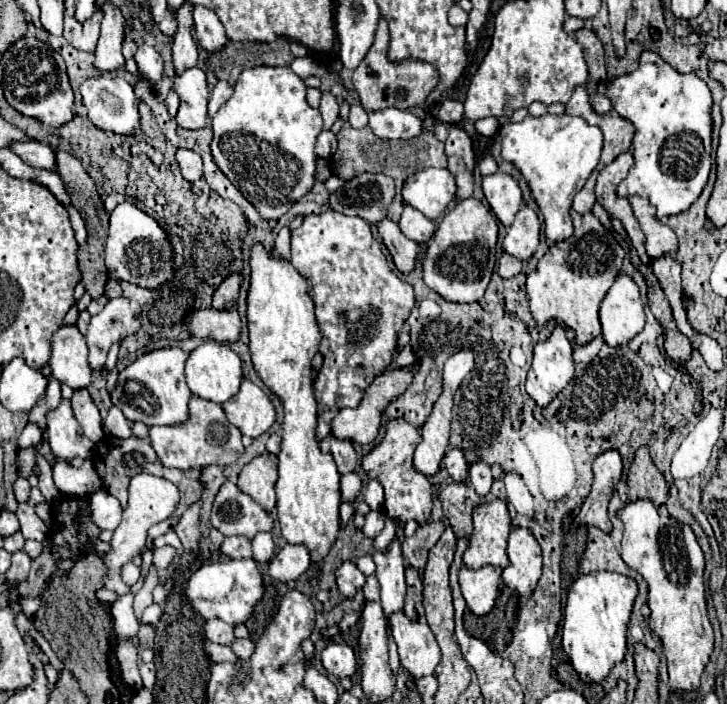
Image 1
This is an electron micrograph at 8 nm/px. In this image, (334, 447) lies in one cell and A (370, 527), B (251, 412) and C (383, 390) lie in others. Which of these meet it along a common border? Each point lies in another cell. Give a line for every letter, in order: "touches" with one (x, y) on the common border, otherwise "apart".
A: apart
B: apart
C: touches (340, 439)

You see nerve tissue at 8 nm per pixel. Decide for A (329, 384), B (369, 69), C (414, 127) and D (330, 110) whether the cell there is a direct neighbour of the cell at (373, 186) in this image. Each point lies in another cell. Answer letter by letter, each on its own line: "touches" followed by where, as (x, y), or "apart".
A: touches (351, 215)
B: apart
C: apart
D: apart

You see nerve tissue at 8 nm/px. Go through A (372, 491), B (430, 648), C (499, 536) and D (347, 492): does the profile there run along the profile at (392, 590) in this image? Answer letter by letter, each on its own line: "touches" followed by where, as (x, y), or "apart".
A: apart
B: touches (394, 613)
C: apart
D: apart

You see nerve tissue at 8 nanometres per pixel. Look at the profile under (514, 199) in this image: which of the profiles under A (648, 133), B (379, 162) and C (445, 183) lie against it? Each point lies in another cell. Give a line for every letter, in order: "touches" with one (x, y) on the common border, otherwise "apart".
A: apart
B: apart
C: apart

